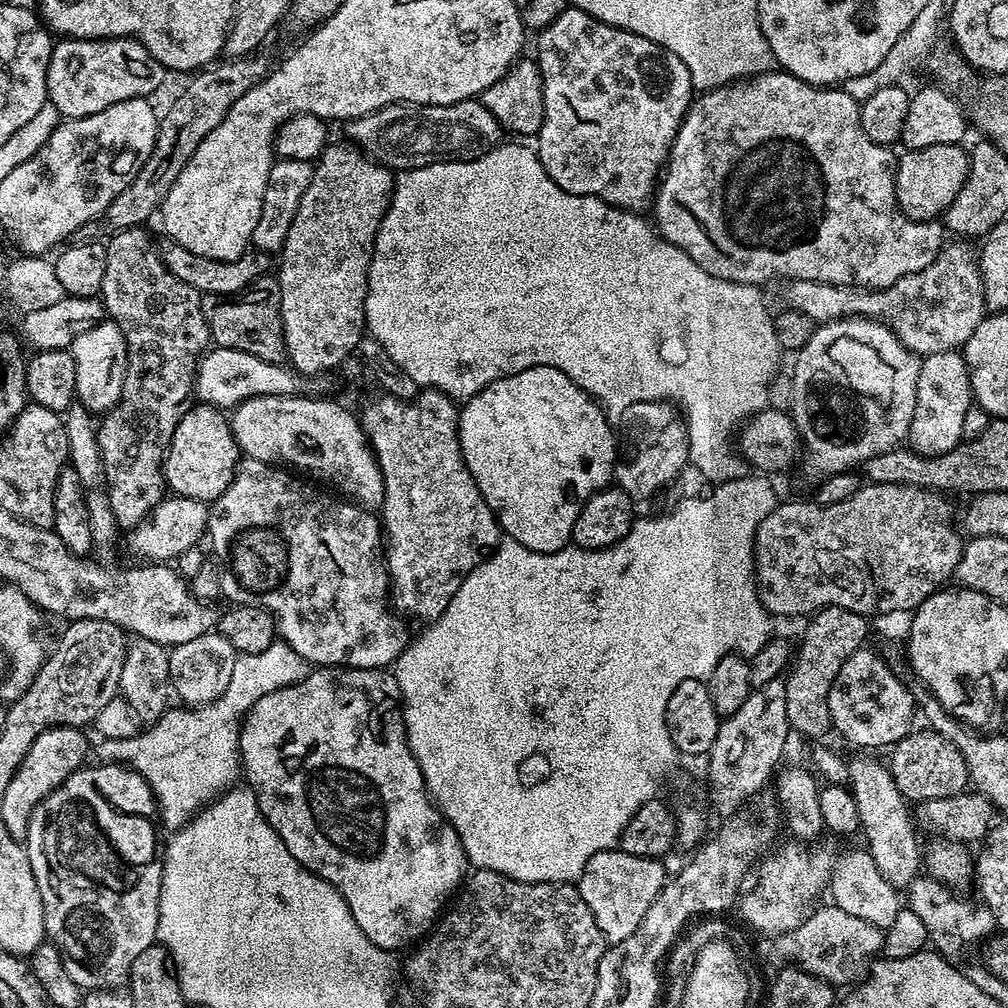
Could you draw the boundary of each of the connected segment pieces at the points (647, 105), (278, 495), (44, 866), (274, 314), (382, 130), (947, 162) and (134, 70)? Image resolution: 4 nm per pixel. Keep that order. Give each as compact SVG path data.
M571 6L535 36L534 59L542 74L544 117L534 151L546 174L570 194L597 196L623 212L643 213L653 203L656 185L668 163L668 151L694 99L686 62L650 42L650 38L603 24Z
M241 459L236 477L230 486L211 505L208 513L207 543L212 543L215 563L220 569L220 596L228 599L229 605L253 604L264 608L276 619L276 630L279 639L290 645L303 660L312 666L335 666L338 668L382 668L395 665L396 659L404 653L410 643L408 628L403 619L390 607L390 585L388 583L388 565L386 552L382 547L382 524L371 511L365 510L355 502L349 502L335 495L327 496L300 480L295 480L287 471L279 467L263 464L257 460Z
M100 762L95 766L80 767L36 807L30 818L26 847L34 882L38 882L38 894L42 894L44 930L60 952L66 974L82 990L116 990L127 985L134 958L157 943L164 862L161 845L156 845L160 840L156 833L156 799L148 783L123 764Z
M275 275L260 276L250 287L237 292L235 296L204 296L204 321L208 323L208 335L211 343L217 348L242 350L262 358L262 362L284 364L288 351L284 341L284 323L280 305L280 282Z
M476 98L453 104L391 104L369 116L347 121L346 128L347 139L355 147L389 170L421 168L427 164L442 164L445 160L473 160L475 156L483 156L492 148L500 147L506 136L494 114L490 114L490 110Z
M960 144L946 146L926 146L905 151L904 157L896 160L896 205L904 211L911 220L932 222L937 219L958 198L958 190L968 177L968 152Z
M64 38L53 47L50 66L46 74L48 100L59 110L61 117L79 118L98 114L118 102L151 97L151 92L160 88L166 70L136 40L127 38L105 38L102 40L74 40Z

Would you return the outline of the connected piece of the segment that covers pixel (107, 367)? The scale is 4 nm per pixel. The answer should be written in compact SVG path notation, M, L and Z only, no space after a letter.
M105 318L99 324L95 324L90 330L78 334L78 338L72 340L70 349L74 358L74 370L76 371L76 397L79 403L85 405L93 414L106 414L122 398L122 386L126 382L126 366L128 365L128 347L122 330L111 318Z

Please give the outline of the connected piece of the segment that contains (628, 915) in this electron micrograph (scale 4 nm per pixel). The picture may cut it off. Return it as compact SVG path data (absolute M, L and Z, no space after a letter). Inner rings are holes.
M619 848L599 851L587 860L576 887L607 943L616 944L638 928L668 878L663 864L657 857L626 854Z

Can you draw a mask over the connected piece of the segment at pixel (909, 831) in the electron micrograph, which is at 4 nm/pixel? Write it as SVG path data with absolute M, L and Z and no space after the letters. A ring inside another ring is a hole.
M856 754L853 759L847 761L849 766L849 785L852 790L854 802L858 802L858 818L862 829L862 836L868 839L866 850L874 858L874 866L878 866L882 878L890 882L897 890L907 889L908 884L922 872L922 848L916 841L918 835L914 827L914 816L910 811L909 801L905 800L904 795L898 790L898 786L892 778L892 769L887 763L879 764L878 761L868 757L868 754Z

